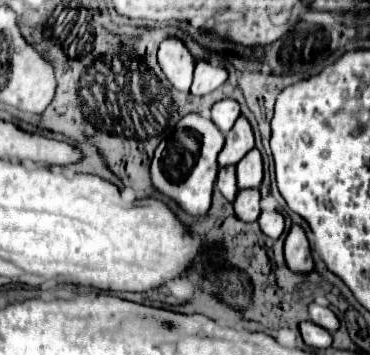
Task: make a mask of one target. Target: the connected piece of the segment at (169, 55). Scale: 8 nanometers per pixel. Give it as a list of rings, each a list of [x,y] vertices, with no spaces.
[[[168,36],[160,48],[158,48],[158,64],[164,70],[166,78],[172,82],[174,88],[188,92],[192,84],[192,72],[194,72],[194,58],[188,52],[186,44],[176,38]]]

